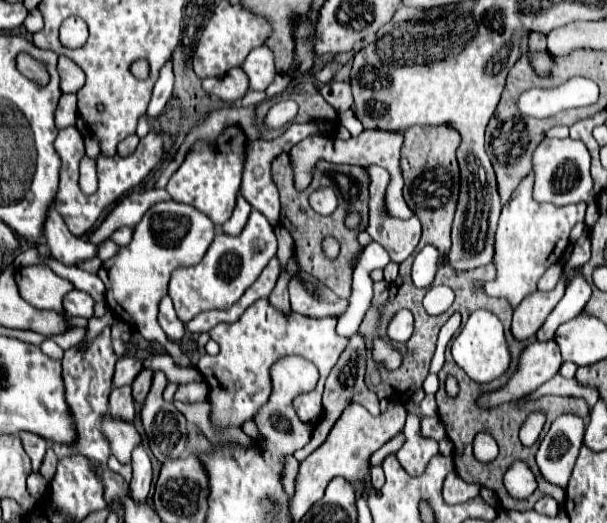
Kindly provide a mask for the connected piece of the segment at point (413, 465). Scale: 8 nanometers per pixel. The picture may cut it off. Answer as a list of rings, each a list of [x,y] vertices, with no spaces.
[[[415,414],[407,416],[403,432],[407,436],[407,442],[401,446],[401,450],[395,456],[407,474],[419,476],[419,474],[423,474],[427,462],[439,452],[439,446],[435,440],[421,436],[419,418]]]

